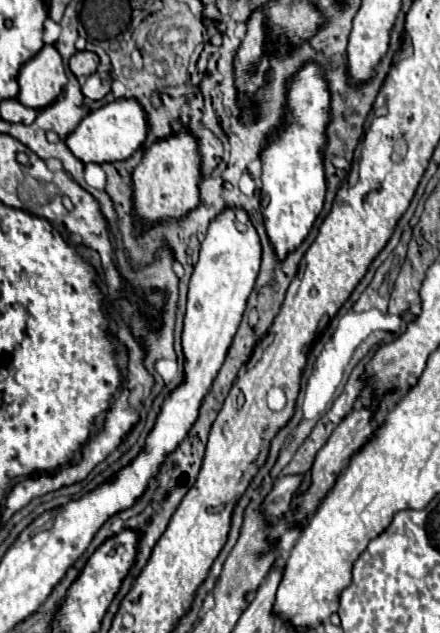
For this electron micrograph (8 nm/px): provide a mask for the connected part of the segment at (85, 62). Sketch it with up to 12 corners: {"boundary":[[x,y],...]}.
{"boundary":[[87,50],[75,52],[69,68],[77,78],[93,74],[99,56]]}

